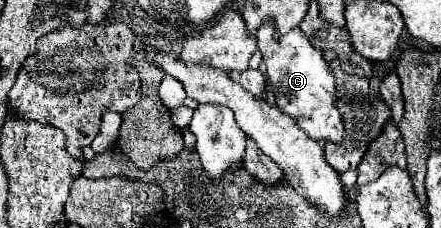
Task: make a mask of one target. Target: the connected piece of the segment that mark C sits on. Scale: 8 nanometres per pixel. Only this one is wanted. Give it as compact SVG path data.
M267 22L259 28L257 44L263 54L263 62L267 68L267 78L271 92L275 94L277 108L283 114L291 116L295 124L317 142L333 142L341 144L345 138L345 120L337 110L337 92L335 92L335 74L331 62L325 60L323 50L315 48L309 38L299 30L291 30L283 38L273 36L273 24Z

